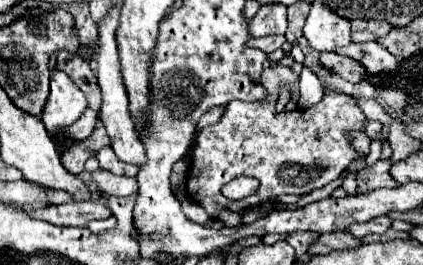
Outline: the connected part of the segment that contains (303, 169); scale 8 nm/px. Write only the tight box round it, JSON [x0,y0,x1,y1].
[186,64,364,220]

